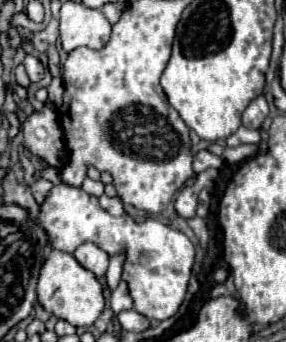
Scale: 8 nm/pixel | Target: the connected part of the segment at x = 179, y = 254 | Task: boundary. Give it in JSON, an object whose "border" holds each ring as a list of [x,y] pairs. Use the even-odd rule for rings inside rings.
{"border":[[[63,182],[55,184],[43,200],[37,224],[45,230],[51,248],[69,254],[73,254],[75,248],[83,242],[93,242],[109,256],[125,252],[121,280],[127,282],[133,298],[133,308],[139,314],[147,316],[149,320],[161,322],[171,318],[179,310],[187,292],[187,282],[191,278],[191,266],[195,260],[195,246],[183,232],[155,218],[147,218],[143,222],[135,222],[129,214],[115,218],[99,206],[97,196],[91,196],[85,190],[67,186]]]}

